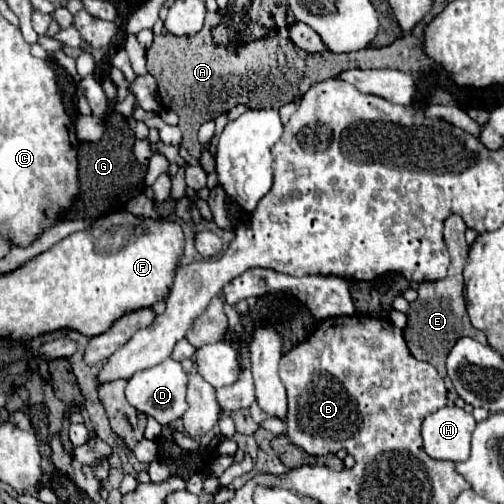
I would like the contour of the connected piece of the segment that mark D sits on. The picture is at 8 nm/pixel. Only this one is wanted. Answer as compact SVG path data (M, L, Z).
M166 359L160 365L154 365L150 369L138 371L128 379L126 387L126 399L132 403L138 411L144 411L146 415L154 417L160 425L170 425L186 411L186 373L182 365L174 359Z

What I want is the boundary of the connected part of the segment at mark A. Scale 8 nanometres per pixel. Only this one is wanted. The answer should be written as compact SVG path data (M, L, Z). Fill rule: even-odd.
M208 13L204 27L196 35L170 35L162 33L154 37L154 45L146 51L148 73L156 79L160 101L166 109L174 109L180 117L180 129L184 133L182 147L200 157L200 143L196 133L200 125L208 119L216 119L220 113L230 111L234 105L244 103L252 107L276 107L282 103L298 101L310 87L328 77L336 77L348 67L360 69L398 69L398 71L426 71L434 63L424 55L422 41L412 35L402 35L386 47L366 47L352 53L309 53L298 49L288 37L280 35L276 29L262 39L244 43L238 51L228 51L212 41L212 29L222 21L220 13ZM309 56L309 59L308 59ZM309 60L309 63L308 63ZM284 99L284 101L282 101Z

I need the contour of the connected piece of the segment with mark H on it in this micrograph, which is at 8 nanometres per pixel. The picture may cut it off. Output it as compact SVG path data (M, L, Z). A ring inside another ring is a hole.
M442 407L422 423L424 451L432 459L466 461L470 455L470 435L476 427L472 413L460 407Z

